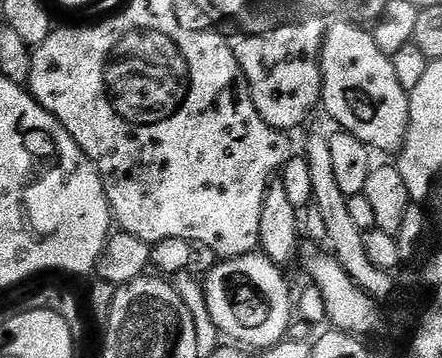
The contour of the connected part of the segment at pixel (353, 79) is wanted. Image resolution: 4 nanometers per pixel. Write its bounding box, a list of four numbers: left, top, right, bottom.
[320,21,410,152]

